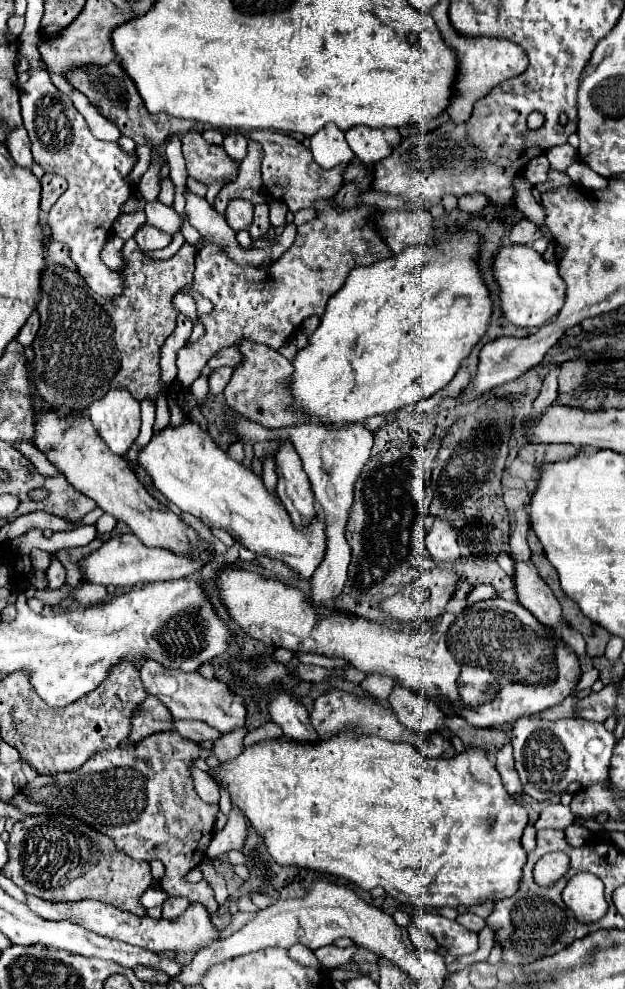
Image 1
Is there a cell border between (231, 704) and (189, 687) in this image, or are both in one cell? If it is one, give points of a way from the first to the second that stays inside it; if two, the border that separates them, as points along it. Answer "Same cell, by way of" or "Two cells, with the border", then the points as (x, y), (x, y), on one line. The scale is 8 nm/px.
Same cell, by way of (210, 695)

